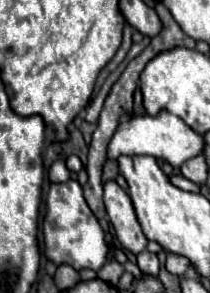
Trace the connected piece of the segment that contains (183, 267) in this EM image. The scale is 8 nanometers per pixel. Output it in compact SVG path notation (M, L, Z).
M167 253L167 263L165 263L165 269L169 273L175 273L175 275L181 275L181 277L189 277L191 275L191 265L185 257L181 255L173 255L173 253Z

